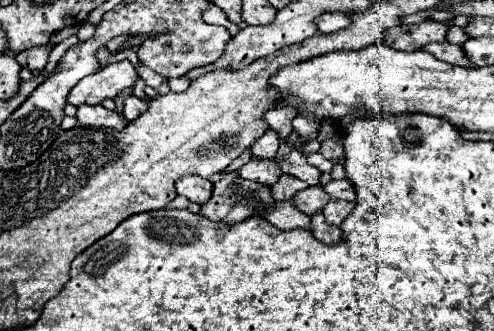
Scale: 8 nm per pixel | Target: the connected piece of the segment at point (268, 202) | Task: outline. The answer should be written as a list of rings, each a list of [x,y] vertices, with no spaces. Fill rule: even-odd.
[[[238,171],[220,173],[220,181],[214,183],[212,197],[202,205],[200,213],[212,221],[234,225],[252,215],[264,215],[276,201],[270,187],[242,179]],[[216,201],[216,203],[210,203]]]

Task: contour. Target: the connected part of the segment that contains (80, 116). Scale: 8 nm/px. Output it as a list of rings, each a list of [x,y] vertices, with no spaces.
[[[80,105],[76,119],[82,125],[90,125],[90,127],[110,127],[110,129],[126,129],[128,121],[124,117],[120,117],[118,111],[110,111],[102,105]]]

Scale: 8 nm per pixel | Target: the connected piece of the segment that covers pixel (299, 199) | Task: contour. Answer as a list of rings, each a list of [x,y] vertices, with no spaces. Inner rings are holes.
[[[308,187],[304,191],[298,191],[292,201],[306,215],[316,215],[324,209],[324,205],[330,201],[330,197],[324,193],[322,187]]]

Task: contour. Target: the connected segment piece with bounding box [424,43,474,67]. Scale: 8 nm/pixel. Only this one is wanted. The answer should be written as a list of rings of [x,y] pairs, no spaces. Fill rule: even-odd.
[[[438,43],[438,45],[428,45],[424,47],[428,53],[432,53],[436,59],[452,63],[452,65],[460,65],[460,67],[474,67],[474,63],[468,61],[466,53],[462,51],[460,45],[452,45],[452,43]]]

